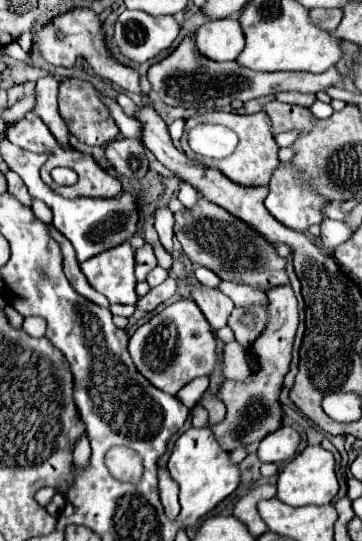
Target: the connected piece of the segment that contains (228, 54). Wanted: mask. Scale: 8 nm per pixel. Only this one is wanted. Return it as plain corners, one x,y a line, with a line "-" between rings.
236,17
214,19
196,29
196,47
214,61
234,61
244,49
244,31

